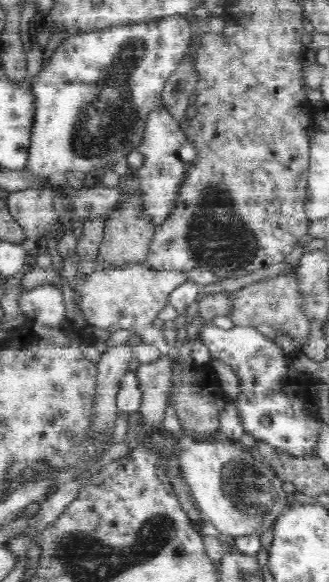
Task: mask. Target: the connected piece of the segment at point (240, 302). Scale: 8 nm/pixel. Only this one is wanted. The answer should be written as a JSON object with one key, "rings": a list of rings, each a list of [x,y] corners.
{"rings":[[[282,273],[225,294],[232,301],[232,310],[226,315],[235,325],[264,327],[266,330],[274,330],[272,332],[277,330],[287,332],[300,348],[308,342],[311,320],[302,310],[303,298],[299,294],[298,279],[295,275]]]}

